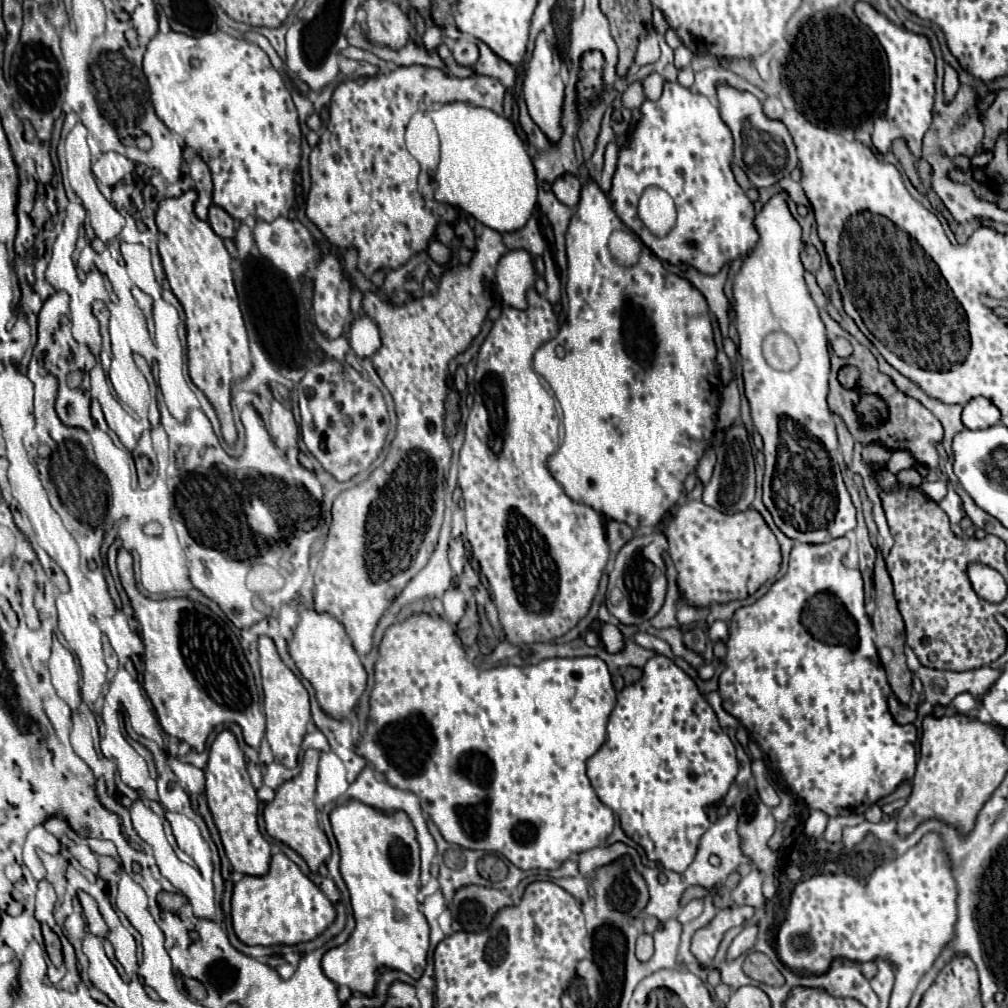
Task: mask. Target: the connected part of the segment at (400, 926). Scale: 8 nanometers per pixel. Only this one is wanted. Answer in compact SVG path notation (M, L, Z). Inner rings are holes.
M349 799L337 805L331 811L329 819L331 819L332 831L337 837L339 851L341 851L341 875L351 895L355 929L343 945L333 947L323 955L323 961L321 961L323 973L333 983L345 985L351 991L359 991L363 995L373 995L375 981L377 981L377 969L381 965L401 969L413 979L419 979L427 965L429 925L427 925L425 915L419 911L419 901L417 901L417 891L421 887L419 883L419 843L417 843L417 835L415 835L415 827L411 825L411 819L407 817L405 811L383 813L355 799ZM395 909L401 909L407 915L407 919L397 921Z

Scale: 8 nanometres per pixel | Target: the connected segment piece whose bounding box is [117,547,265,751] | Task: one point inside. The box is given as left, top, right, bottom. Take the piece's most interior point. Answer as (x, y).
(196, 675)

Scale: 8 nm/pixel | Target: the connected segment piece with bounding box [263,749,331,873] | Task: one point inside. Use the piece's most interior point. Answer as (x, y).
(291, 817)

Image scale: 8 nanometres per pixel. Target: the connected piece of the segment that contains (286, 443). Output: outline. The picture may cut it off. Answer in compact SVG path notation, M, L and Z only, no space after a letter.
M273 399L269 421L271 421L271 437L281 451L287 451L289 447L297 445L299 431L297 431L297 425L295 425L295 419L293 419L293 413L289 407L285 407L281 401Z

